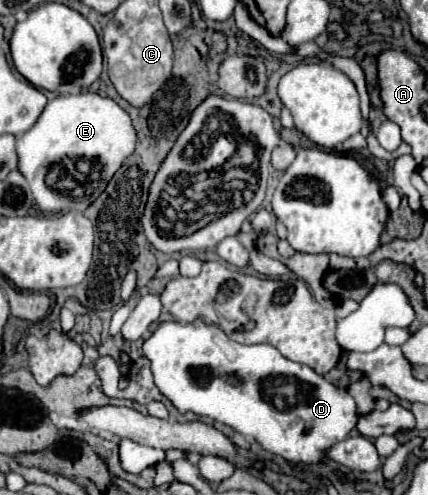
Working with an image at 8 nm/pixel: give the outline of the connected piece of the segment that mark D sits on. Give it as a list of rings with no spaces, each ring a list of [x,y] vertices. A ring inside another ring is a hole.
[[[201,320],[191,322],[191,324],[183,324],[183,322],[165,322],[165,324],[161,324],[161,326],[155,330],[155,334],[153,334],[151,338],[147,338],[147,342],[143,344],[143,354],[151,360],[151,370],[153,370],[157,388],[173,402],[173,406],[175,406],[179,412],[193,412],[193,414],[207,416],[207,418],[211,418],[211,420],[223,422],[223,424],[235,428],[239,434],[255,438],[267,452],[277,454],[277,456],[283,456],[283,458],[289,460],[289,462],[305,462],[305,464],[317,462],[317,460],[323,456],[323,452],[325,452],[327,448],[331,448],[335,442],[345,440],[345,438],[349,436],[349,432],[356,427],[359,417],[356,403],[355,400],[349,396],[346,389],[333,386],[333,384],[327,382],[323,376],[319,376],[313,368],[285,358],[285,356],[283,356],[275,346],[271,346],[271,344],[253,344],[253,346],[239,344],[239,342],[227,338],[223,330],[219,330],[219,328],[215,328],[215,326],[207,326],[207,324],[203,324]]]

